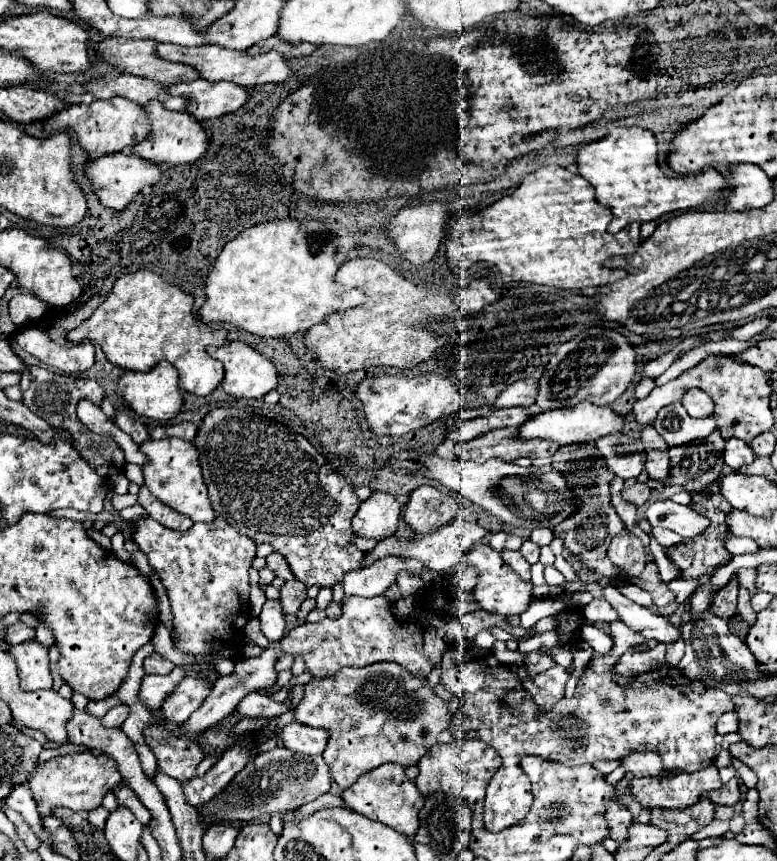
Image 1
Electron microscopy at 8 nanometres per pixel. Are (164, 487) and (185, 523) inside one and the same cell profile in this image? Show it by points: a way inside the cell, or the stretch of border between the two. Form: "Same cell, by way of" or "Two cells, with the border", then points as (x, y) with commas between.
Two cells, with the border (144, 483), (160, 502), (171, 506), (175, 511), (181, 512), (183, 515), (190, 516), (195, 523)

